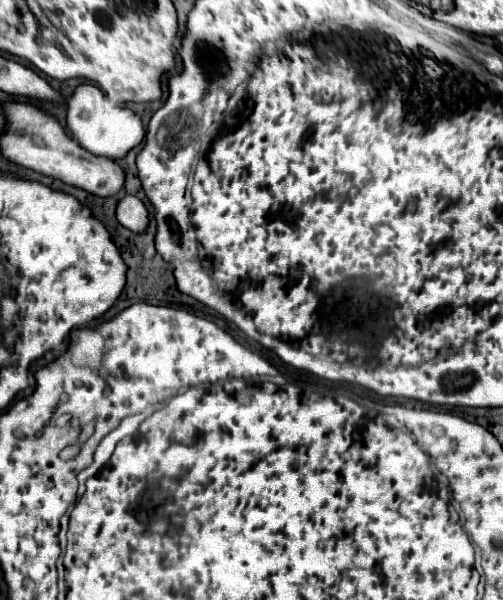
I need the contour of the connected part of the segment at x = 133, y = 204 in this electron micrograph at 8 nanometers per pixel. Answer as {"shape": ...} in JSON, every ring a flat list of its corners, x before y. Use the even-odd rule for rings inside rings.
{"shape":[[124,196,118,202,116,216,118,216,118,222,132,232,140,234,148,228,148,210,136,196]]}

